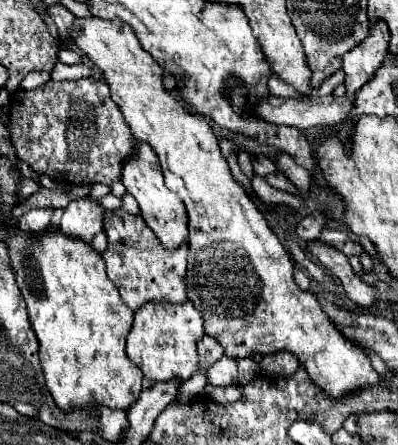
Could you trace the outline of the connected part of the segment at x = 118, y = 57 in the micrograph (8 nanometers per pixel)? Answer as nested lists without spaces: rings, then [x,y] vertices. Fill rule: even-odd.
[[[76,19],[72,39],[102,69],[106,83],[110,85],[112,99],[124,113],[132,135],[138,141],[148,143],[156,151],[166,179],[166,187],[174,191],[186,205],[190,217],[190,251],[186,275],[188,299],[202,313],[206,333],[216,337],[218,343],[224,347],[224,355],[230,359],[242,359],[256,353],[268,355],[276,351],[288,351],[298,359],[300,367],[308,371],[312,385],[316,385],[324,395],[334,401],[340,401],[342,397],[368,385],[378,385],[382,377],[374,371],[370,357],[358,347],[352,347],[352,343],[344,339],[344,335],[340,335],[340,331],[320,309],[312,293],[300,291],[296,287],[292,277],[294,265],[288,251],[272,233],[248,191],[238,185],[230,175],[230,167],[220,153],[218,139],[212,133],[210,125],[202,121],[200,115],[190,113],[188,107],[180,105],[164,89],[164,69],[152,59],[150,53],[142,49],[132,29],[120,19]]]

